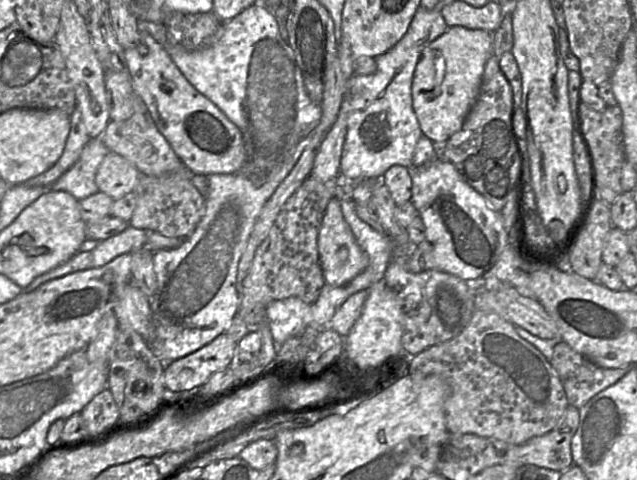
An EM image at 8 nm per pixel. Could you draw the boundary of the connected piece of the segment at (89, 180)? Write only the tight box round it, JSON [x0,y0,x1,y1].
[51,138,110,200]

